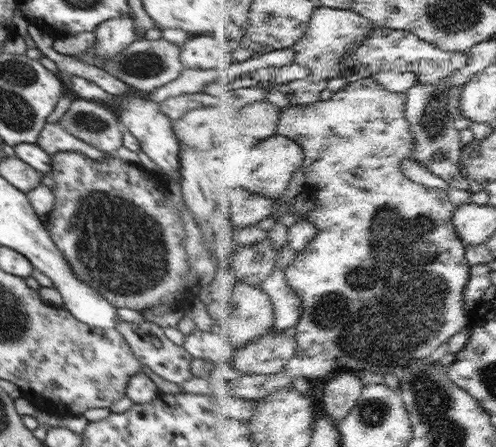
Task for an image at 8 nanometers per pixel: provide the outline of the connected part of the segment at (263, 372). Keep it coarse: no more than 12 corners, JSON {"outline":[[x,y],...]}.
{"outline":[[296,328],[237,350],[234,364],[253,376],[280,375],[298,354]]}

